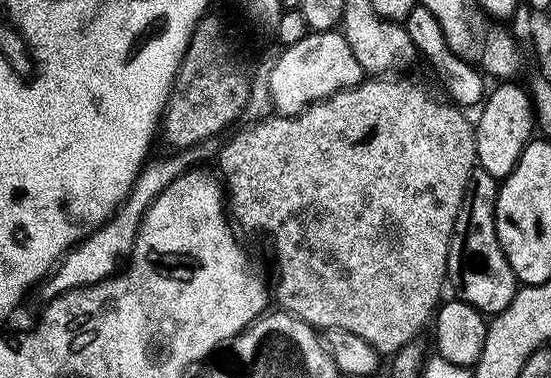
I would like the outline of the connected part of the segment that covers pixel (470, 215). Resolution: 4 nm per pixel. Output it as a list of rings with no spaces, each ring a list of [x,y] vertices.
[[[477,166],[466,181],[466,193],[458,209],[456,224],[452,230],[452,244],[448,250],[447,282],[456,290],[455,298],[469,303],[485,317],[502,313],[510,301],[514,301],[518,280],[510,261],[498,241],[496,228],[496,198],[500,188],[498,180],[490,177]]]

